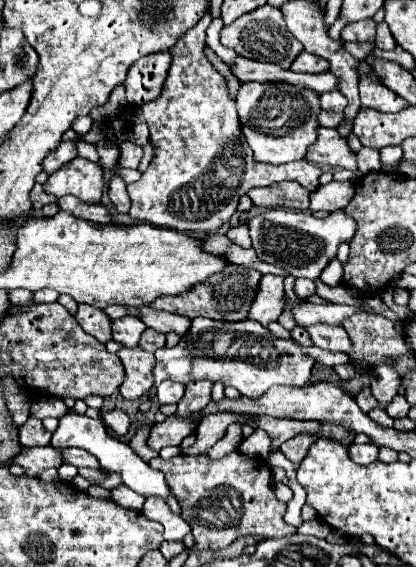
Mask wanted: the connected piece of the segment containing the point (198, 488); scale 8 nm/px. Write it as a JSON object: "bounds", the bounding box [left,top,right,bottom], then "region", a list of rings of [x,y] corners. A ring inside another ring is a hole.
{"bounds":[149,452,297,550],"region":[[[231,452],[219,460],[211,460],[209,456],[185,456],[179,454],[171,460],[153,458],[149,460],[151,468],[157,468],[165,474],[165,480],[169,480],[169,488],[173,488],[173,494],[183,510],[183,518],[191,526],[191,534],[197,542],[197,550],[219,550],[227,548],[231,542],[235,542],[239,536],[263,536],[263,538],[279,538],[295,534],[297,528],[289,526],[283,520],[283,514],[287,510],[287,504],[277,500],[273,494],[273,480],[271,480],[271,468],[261,458],[249,458],[241,452]]]}

